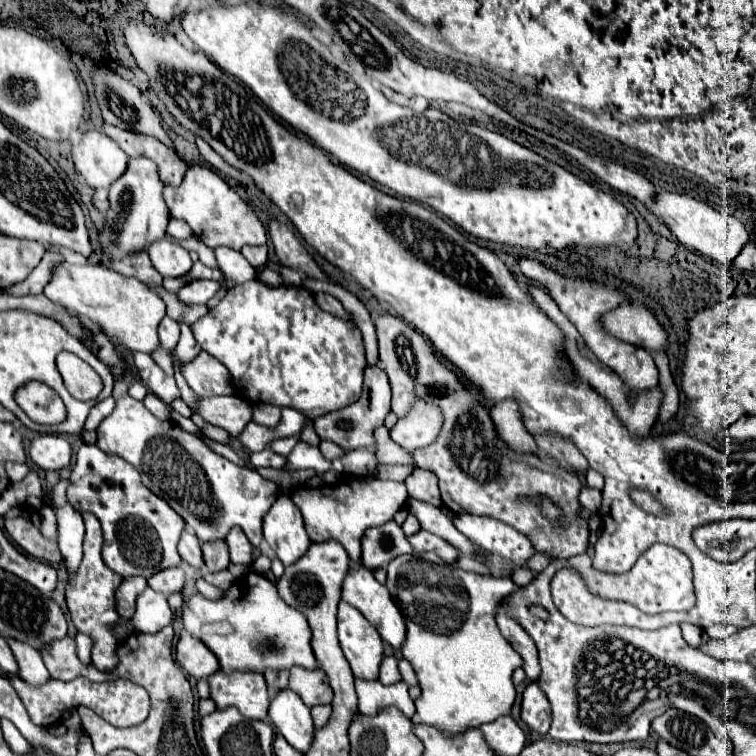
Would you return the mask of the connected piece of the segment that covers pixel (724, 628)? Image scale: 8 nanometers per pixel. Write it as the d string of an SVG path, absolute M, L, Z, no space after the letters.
M718 623L718 625L712 625L712 627L706 629L706 633L708 633L710 637L714 637L714 639L726 639L726 637L730 637L734 631L736 631L736 629L734 629L732 625L724 625L724 623Z

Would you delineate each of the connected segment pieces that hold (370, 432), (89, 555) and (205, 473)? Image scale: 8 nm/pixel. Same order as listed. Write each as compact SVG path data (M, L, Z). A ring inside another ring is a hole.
M380 361L376 365L366 365L364 369L364 387L362 387L362 393L360 393L360 399L354 401L352 405L344 407L344 409L338 409L338 411L330 411L328 415L320 415L316 417L314 421L314 429L318 433L320 439L328 439L328 441L334 441L336 445L340 445L344 451L352 451L352 449L358 449L358 447L372 447L376 443L374 439L374 429L384 425L384 419L388 417L388 413L392 411L390 409L390 397L392 397L392 389L390 389L390 381L388 381L388 375L384 373ZM338 421L350 421L352 423L352 429L350 431L342 431L336 423Z
M82 513L84 525L86 525L86 535L84 535L84 559L78 569L78 575L74 581L66 585L66 603L70 609L70 617L80 633L86 633L92 639L92 663L100 671L114 671L118 665L118 645L120 641L114 635L114 625L122 619L120 613L116 611L116 589L124 581L122 575L116 575L104 565L102 559L102 527L96 515L92 513Z
M132 369L124 371L120 379L116 379L114 399L116 407L112 415L108 415L98 427L96 445L106 451L128 459L140 473L144 485L160 495L176 513L180 513L188 527L198 535L200 541L216 541L228 535L228 531L238 525L250 539L254 547L262 543L262 523L264 515L272 507L278 495L278 485L274 481L264 479L256 469L246 465L236 465L226 457L214 453L202 439L184 429L176 427L172 421L160 421L154 417L142 401L136 401L128 395L128 387L134 383ZM198 501L206 501L208 505L214 501L216 515L202 519L194 513Z

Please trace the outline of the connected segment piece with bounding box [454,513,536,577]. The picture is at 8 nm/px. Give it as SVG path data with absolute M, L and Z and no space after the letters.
M462 513L462 515L454 515L454 525L456 525L456 529L460 529L460 533L464 533L468 539L472 539L478 547L482 547L490 553L484 561L486 561L486 565L490 565L492 575L506 577L514 567L522 567L526 563L526 559L530 559L536 553L534 543L528 539L528 535L520 533L512 525L502 523L498 519Z

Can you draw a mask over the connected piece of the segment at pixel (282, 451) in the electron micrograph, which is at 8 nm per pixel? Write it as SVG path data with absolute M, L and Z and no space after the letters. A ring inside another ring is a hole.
M284 437L284 439L274 439L268 447L270 447L270 451L286 457L286 455L290 455L290 451L294 449L296 443L298 443L298 437Z

